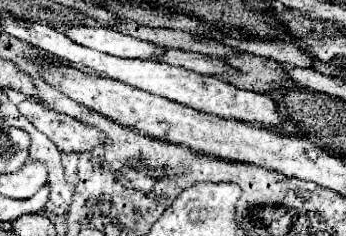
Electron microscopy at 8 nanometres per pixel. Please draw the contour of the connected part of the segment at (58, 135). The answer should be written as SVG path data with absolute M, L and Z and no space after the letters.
M30 98L24 100L18 110L64 154L86 152L92 150L92 146L96 146L98 142L104 142L104 134L98 128L86 126L64 114L56 114L54 110L48 110L48 106L40 106Z

